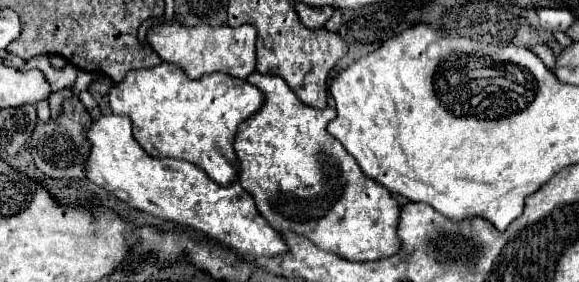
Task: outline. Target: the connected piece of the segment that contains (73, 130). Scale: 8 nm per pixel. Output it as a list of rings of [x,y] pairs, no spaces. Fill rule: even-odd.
[[[71,98],[63,100],[59,118],[49,122],[39,122],[31,134],[31,142],[27,144],[27,148],[31,148],[35,166],[51,178],[85,178],[85,162],[91,150],[91,144],[85,138],[85,130],[89,122],[91,116],[87,114],[85,106],[79,100],[71,100]]]

